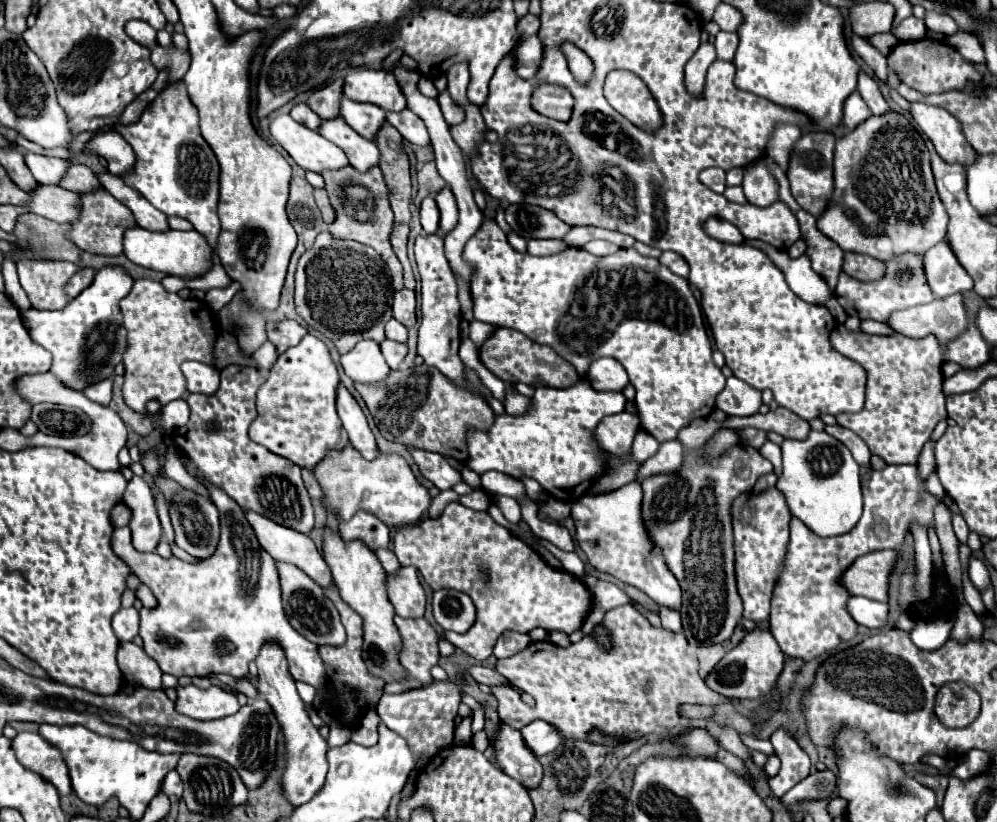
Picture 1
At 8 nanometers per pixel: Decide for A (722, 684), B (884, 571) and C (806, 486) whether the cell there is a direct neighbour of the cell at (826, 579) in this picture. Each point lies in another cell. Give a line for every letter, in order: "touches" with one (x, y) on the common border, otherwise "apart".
A: touches (776, 642)
B: touches (853, 563)
C: touches (830, 535)

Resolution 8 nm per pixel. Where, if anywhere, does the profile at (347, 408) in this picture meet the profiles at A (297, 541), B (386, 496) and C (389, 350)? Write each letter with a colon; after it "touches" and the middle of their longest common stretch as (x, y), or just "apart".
A: apart
B: touches (362, 453)
C: apart

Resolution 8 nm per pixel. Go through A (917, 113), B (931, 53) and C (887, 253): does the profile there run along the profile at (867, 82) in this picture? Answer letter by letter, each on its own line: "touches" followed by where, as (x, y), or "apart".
A: apart
B: apart
C: touches (880, 113)

